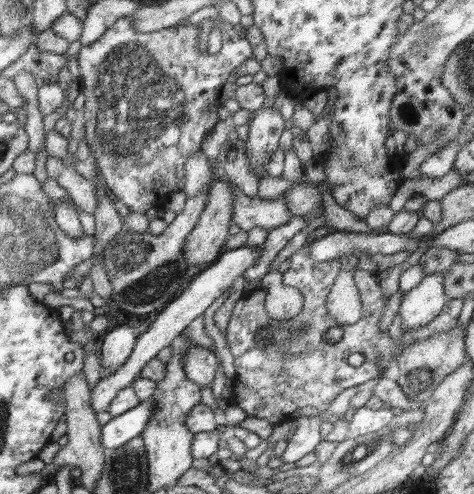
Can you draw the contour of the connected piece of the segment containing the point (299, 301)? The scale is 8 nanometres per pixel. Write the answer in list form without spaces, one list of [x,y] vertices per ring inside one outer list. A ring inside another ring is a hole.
[[[269,270],[263,277],[261,289],[266,292],[264,309],[272,319],[287,320],[303,309],[304,295],[296,287],[283,282],[282,272]]]

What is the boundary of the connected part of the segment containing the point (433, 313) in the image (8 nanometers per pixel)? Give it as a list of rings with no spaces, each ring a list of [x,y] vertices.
[[[443,274],[425,276],[425,280],[420,282],[418,287],[412,288],[401,300],[399,313],[404,321],[403,330],[426,326],[440,314],[447,301],[443,288]]]

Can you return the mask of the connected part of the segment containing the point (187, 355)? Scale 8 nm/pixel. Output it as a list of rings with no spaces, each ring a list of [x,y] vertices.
[[[192,343],[188,350],[184,350],[183,363],[187,376],[196,384],[202,388],[212,385],[218,370],[218,358],[209,347]]]

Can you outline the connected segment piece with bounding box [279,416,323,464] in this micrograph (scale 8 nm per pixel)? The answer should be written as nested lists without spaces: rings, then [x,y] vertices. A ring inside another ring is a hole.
[[[301,416],[297,423],[296,433],[290,440],[283,444],[283,450],[279,453],[282,464],[287,462],[298,462],[306,454],[315,452],[316,447],[322,442],[320,426],[323,422],[322,416]]]

